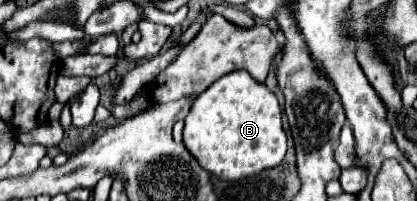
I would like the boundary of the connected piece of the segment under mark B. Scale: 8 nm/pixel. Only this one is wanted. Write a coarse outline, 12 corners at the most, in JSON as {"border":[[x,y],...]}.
{"border":[[234,70],[194,100],[186,148],[222,180],[284,160],[278,98]]}

